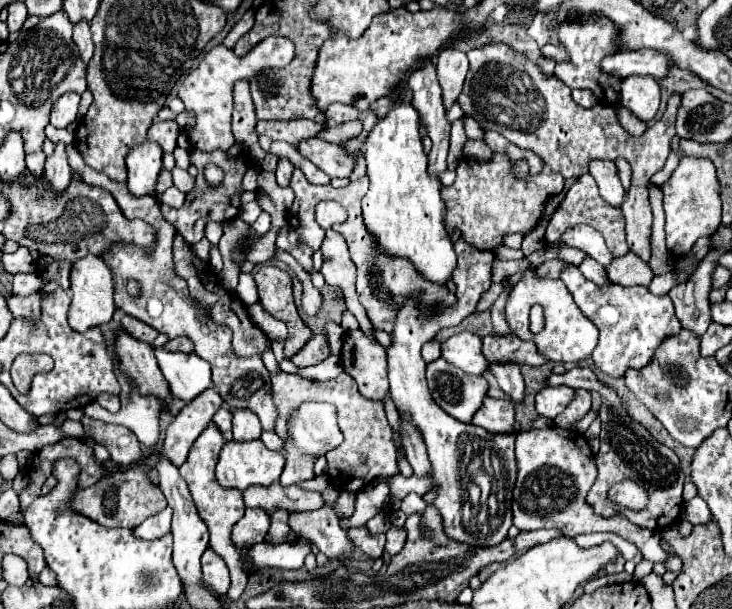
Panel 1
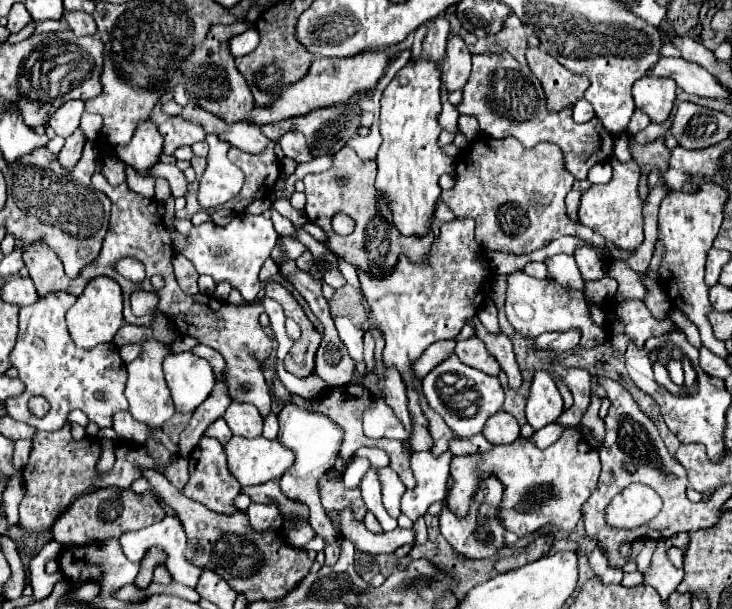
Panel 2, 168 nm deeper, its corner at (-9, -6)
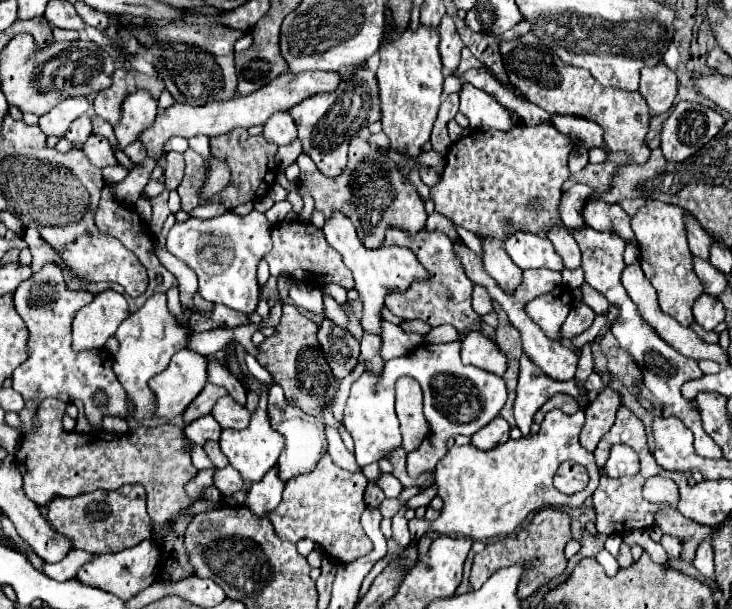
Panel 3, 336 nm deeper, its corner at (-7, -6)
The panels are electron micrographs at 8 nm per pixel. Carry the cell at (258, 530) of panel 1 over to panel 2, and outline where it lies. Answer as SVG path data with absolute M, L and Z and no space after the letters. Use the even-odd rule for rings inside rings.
M251 504L247 518L253 530L281 530L283 516L273 504Z

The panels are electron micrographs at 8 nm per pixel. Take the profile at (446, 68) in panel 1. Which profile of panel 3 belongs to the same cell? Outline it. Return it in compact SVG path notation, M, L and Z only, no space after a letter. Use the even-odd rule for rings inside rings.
M443 16L439 24L439 54L443 60L443 68L447 72L455 70L459 64L459 52L463 48L463 42L455 30L455 22L451 16Z

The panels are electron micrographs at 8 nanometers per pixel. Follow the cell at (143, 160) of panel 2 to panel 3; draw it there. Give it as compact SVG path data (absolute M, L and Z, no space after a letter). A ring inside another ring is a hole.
M127 90L127 100L123 100L123 118L115 124L117 148L123 150L127 144L135 142L145 128L149 128L157 114L155 98L145 90Z

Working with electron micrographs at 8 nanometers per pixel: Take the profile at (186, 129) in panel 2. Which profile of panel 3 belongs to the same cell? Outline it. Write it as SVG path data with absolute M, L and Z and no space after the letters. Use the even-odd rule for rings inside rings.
M299 72L299 74L281 74L275 80L271 80L267 86L241 96L235 94L235 98L231 100L223 100L223 102L215 102L215 104L205 104L205 106L189 106L189 104L179 104L175 102L171 108L159 110L155 116L155 122L151 128L145 128L141 134L141 142L147 150L149 158L157 158L161 154L161 148L165 144L167 138L171 136L183 136L183 138L193 138L199 134L205 136L219 136L225 134L237 126L241 128L249 128L255 124L265 124L267 118L273 112L285 112L289 108L293 108L295 104L299 104L301 100L315 96L319 92L333 92L337 88L337 84L341 82L341 76L337 72Z

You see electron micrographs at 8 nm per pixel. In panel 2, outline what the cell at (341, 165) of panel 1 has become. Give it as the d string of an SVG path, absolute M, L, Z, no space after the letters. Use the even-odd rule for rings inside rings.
M287 132L279 138L279 144L285 152L287 158L293 158L297 162L311 162L313 160L313 154L309 152L309 146L305 144L305 136L301 136L301 132Z

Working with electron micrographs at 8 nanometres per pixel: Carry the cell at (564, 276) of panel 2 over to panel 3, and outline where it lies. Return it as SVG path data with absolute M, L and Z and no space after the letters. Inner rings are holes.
M515 232L503 242L507 254L519 268L549 268L563 270L561 258L555 254L553 244L531 232Z

